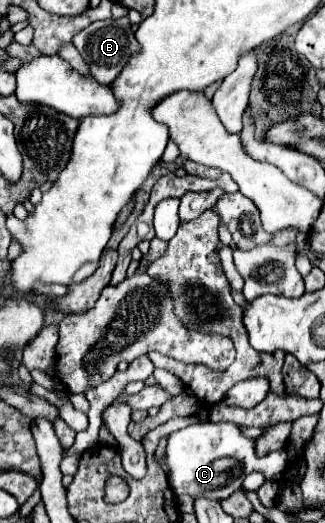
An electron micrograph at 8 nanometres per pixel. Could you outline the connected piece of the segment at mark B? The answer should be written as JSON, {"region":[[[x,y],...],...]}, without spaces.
{"region":[[[128,17],[122,19],[106,19],[106,21],[96,21],[92,23],[88,29],[82,29],[72,43],[76,45],[76,49],[80,51],[80,55],[84,57],[84,61],[88,63],[92,77],[98,83],[112,83],[116,79],[116,75],[122,71],[122,67],[126,65],[126,61],[130,59],[130,55],[138,49],[138,41],[134,37],[134,31],[130,29],[130,21]]]}

